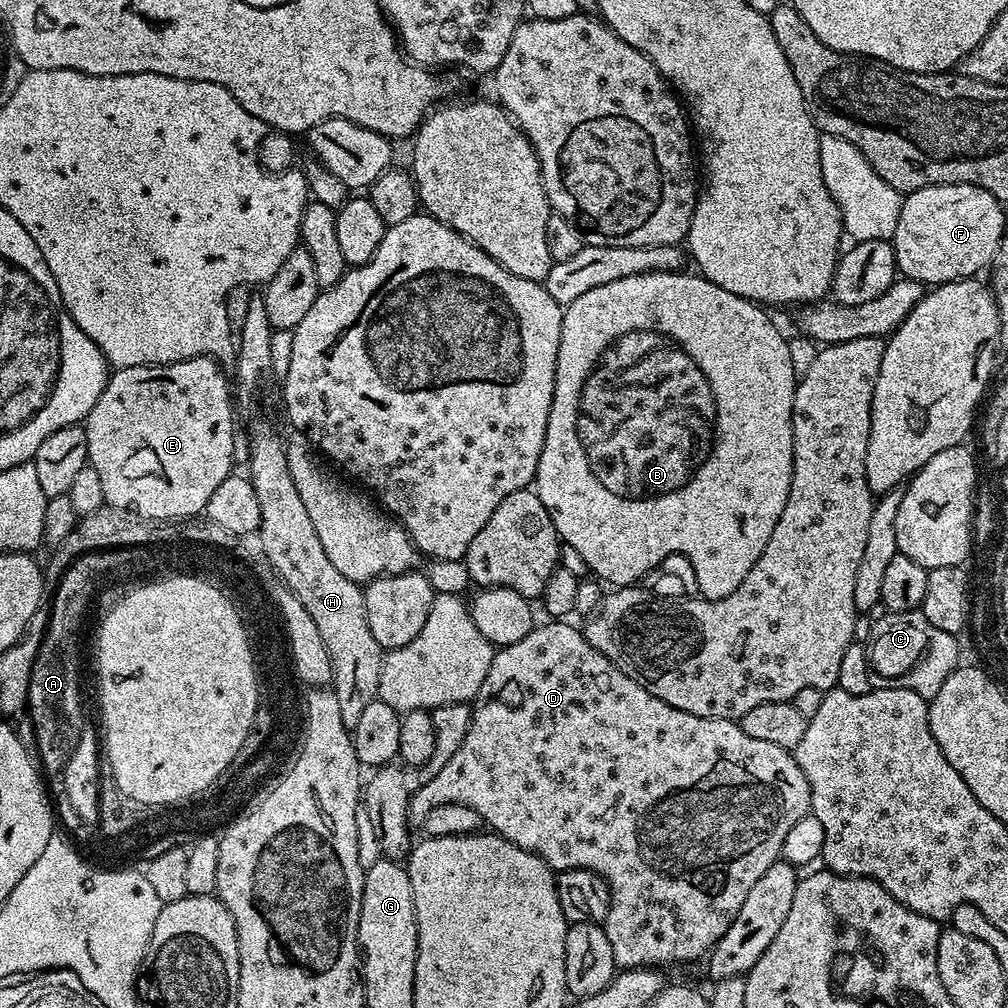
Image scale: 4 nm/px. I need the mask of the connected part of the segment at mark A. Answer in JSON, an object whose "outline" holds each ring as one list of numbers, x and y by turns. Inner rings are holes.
{"outline":[[87,553,76,567,69,567,62,573,52,592,52,609,47,609,46,612,48,625,38,646,38,654,34,658,34,670,30,670,26,716,32,719,32,732,36,735,34,752,50,789,55,815,59,823,61,820,68,828,80,828,82,823,70,806,69,795,63,785,63,772,81,732,86,727,84,708,80,705,82,649,76,645,76,620,80,620,80,612,84,612,84,600,88,600,88,592,96,588,96,580,100,580,99,575,108,572,108,568,116,568,116,560,121,558,122,555,93,557],[72,660,79,665,72,668]]}

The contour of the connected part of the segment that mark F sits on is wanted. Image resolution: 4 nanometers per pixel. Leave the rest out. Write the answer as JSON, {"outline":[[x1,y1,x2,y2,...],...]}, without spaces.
{"outline":[[931,184,929,188,920,188,917,192,910,192,904,196,904,205,898,214,898,230,892,236,891,242,893,248,896,249,896,266,899,275,906,280,916,280,919,284,925,286,935,286,937,284,949,284,955,280,967,280,975,277,976,272,980,272,991,265,994,258,994,250,998,250,998,242,1006,235,1004,228,1004,212,1001,201,994,199,989,192,982,190,978,186,970,186,969,184]]}

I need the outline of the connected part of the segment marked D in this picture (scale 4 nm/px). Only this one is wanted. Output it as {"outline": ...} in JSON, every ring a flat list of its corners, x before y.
{"outline":[[572,622,548,623,552,624,533,627,522,642,503,645,493,655,486,682,482,682,482,690,478,690,471,705,471,720,462,744,454,750,450,762,434,774,434,778,423,781,419,785,421,788,417,792,415,789,408,797,409,825,416,830,423,829,432,808,461,804,478,813,481,821,497,836,542,858,556,872,581,868,598,874,610,890,610,910,602,927,606,938,610,938,610,950,614,950,617,969,664,970,667,964,703,961,718,938,730,930,730,922,738,918,738,910,742,910,742,902,746,902,746,894,750,894,754,882,758,882,758,878,762,878,762,874,766,874,766,870,781,859,782,842,786,842,786,834,790,834,794,822,809,815,812,791,806,782,806,774,789,749,761,742,759,738,750,738,750,734,742,731,735,720,698,718,662,702,662,698,654,698,646,686,638,686,634,678,626,678,622,670,613,666,610,658,594,650,583,631,568,624]]}

